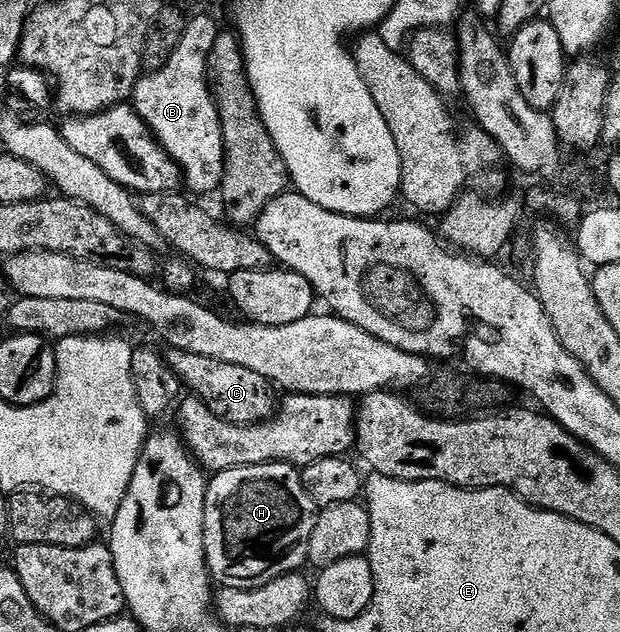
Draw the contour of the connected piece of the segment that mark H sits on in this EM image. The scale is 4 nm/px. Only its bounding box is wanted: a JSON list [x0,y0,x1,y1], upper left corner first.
[204,464,319,590]

